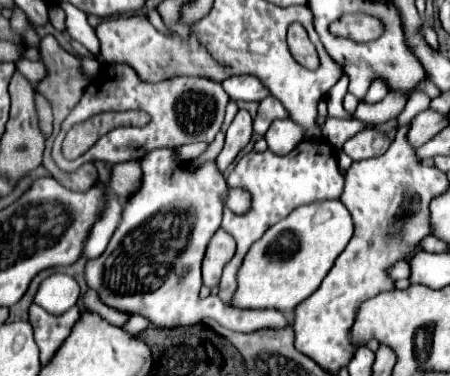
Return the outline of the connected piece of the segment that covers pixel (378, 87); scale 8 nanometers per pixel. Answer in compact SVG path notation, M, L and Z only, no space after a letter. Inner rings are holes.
M374 78L374 82L370 84L370 90L366 94L366 102L380 102L384 96L388 94L388 84L384 78Z

